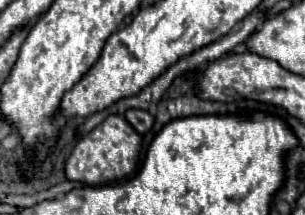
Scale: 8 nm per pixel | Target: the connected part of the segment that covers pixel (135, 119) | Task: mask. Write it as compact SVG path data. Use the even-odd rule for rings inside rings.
M126 110L126 120L134 126L134 130L138 132L138 134L144 134L144 132L148 132L150 128L152 128L152 124L154 124L154 118L146 112L146 110Z

